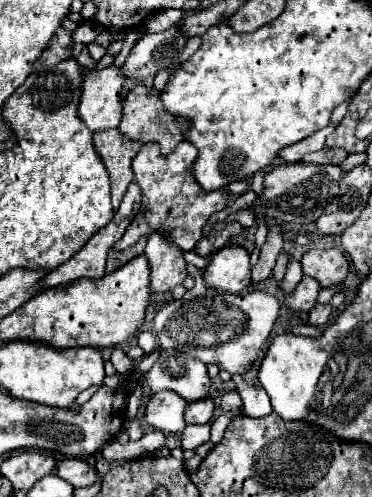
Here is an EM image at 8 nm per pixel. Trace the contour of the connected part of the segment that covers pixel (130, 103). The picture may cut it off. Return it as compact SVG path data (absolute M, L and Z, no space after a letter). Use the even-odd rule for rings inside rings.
M135 86L133 90L127 92L127 96L123 98L123 116L121 116L121 124L119 124L119 132L133 142L141 142L141 144L159 144L161 156L167 156L169 152L175 150L175 146L183 140L183 128L187 128L187 124L183 120L175 120L173 116L169 116L163 110L163 104L159 100L159 92L155 88L145 88L145 86Z

